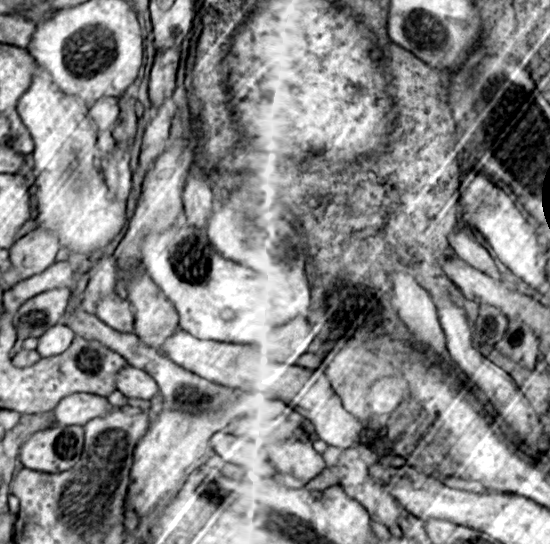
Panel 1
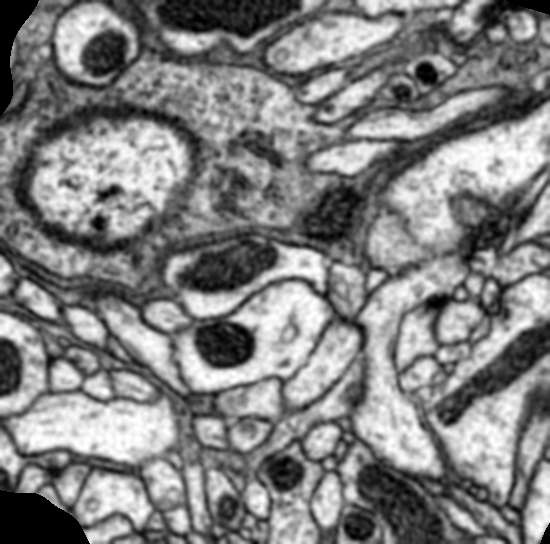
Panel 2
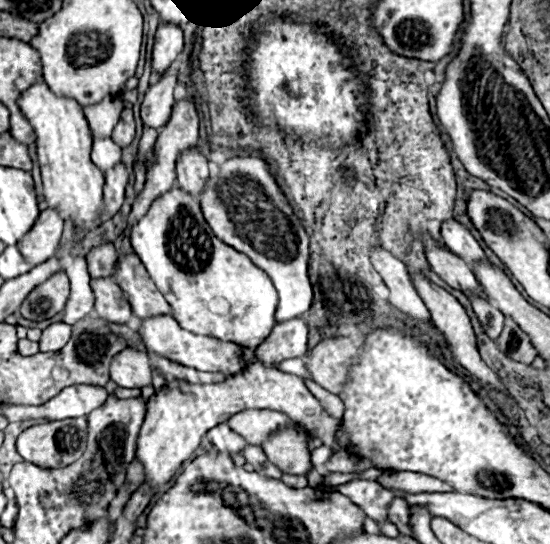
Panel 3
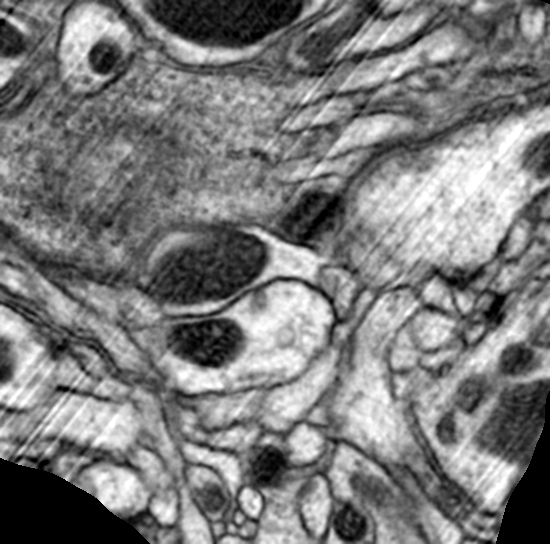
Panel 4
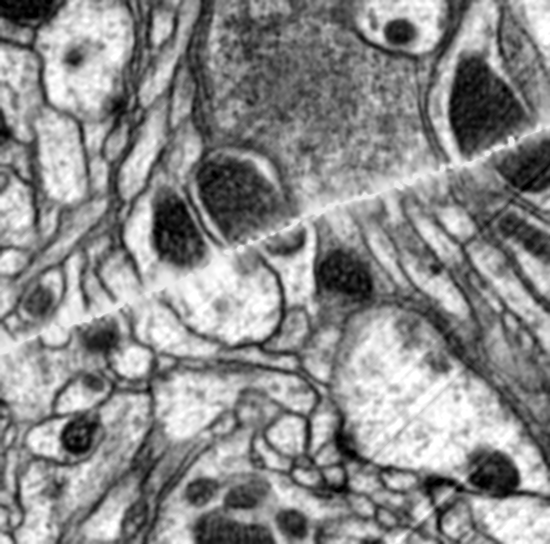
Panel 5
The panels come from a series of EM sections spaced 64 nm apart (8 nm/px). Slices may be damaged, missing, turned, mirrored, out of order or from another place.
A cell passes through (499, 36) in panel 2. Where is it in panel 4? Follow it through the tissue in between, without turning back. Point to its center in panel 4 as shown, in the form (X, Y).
(507, 27)

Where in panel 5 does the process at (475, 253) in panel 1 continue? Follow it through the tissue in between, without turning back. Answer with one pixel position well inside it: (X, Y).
(452, 215)

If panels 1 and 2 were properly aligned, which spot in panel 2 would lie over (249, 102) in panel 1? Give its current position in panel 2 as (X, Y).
(101, 235)

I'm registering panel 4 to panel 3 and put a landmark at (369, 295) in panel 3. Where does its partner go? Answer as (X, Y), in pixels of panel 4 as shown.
(332, 194)

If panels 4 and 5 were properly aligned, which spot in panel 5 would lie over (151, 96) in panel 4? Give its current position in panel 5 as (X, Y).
(384, 93)

